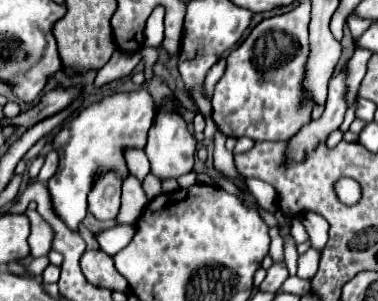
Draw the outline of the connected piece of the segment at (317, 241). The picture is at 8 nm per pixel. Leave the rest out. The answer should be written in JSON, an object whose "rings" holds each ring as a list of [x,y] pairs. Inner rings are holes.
{"rings":[[[306,213],[302,223],[304,223],[304,227],[306,227],[308,235],[310,235],[312,249],[322,253],[326,243],[328,243],[328,223],[320,215],[316,215],[316,213]]]}

